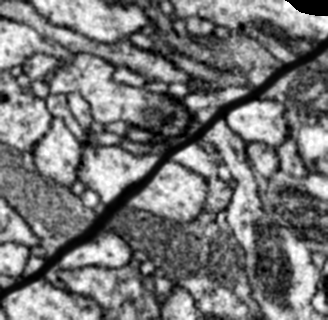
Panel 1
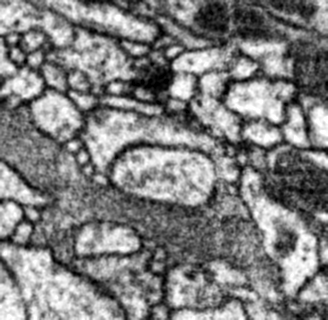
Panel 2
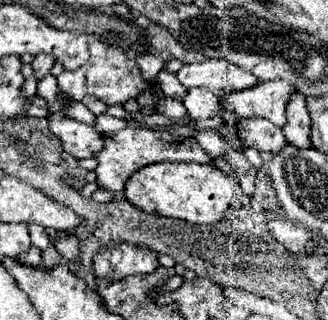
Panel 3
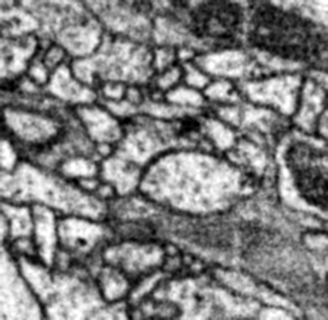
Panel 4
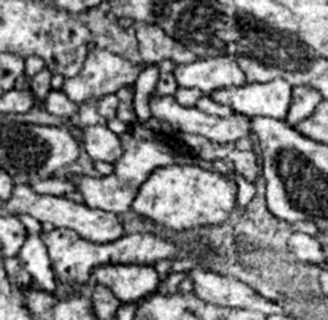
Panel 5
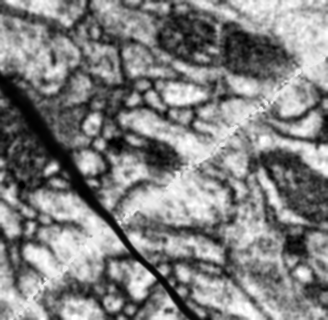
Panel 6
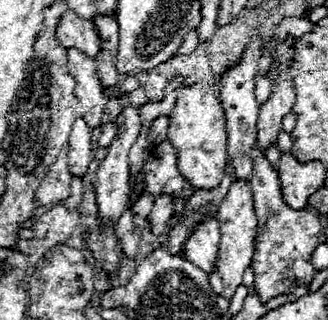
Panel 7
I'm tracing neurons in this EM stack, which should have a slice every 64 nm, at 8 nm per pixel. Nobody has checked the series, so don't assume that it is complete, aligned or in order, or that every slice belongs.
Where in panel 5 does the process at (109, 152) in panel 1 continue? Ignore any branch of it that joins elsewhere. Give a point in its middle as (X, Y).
(143, 150)

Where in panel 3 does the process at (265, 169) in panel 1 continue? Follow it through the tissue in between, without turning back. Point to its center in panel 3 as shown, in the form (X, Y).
(258, 133)

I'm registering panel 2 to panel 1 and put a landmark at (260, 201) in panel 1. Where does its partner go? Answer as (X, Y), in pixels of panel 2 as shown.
(269, 178)

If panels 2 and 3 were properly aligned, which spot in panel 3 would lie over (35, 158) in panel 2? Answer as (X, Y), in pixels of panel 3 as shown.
(49, 179)

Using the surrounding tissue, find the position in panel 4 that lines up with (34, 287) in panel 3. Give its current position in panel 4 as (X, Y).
(40, 274)

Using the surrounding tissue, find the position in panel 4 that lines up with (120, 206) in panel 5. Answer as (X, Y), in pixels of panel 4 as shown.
(125, 189)

